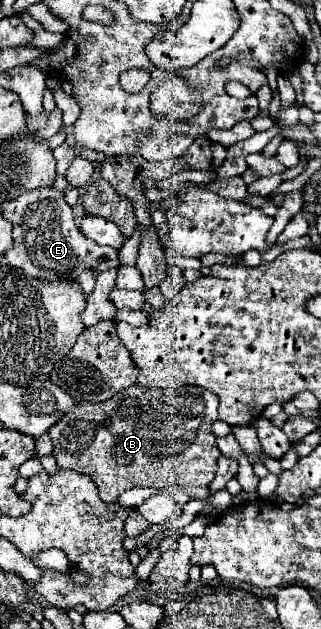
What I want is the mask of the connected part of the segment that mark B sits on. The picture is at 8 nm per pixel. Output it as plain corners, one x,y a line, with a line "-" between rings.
128,387
104,403
80,403
68,411
48,435
54,445
54,459
62,469
80,471
92,477
100,491
100,499
106,503
118,501
118,497
132,487
170,487
180,485
188,489
191,499
209,497
208,483
218,471
220,449
212,433
212,423
218,419
218,399
212,391
202,387
178,387
178,389
144,389

